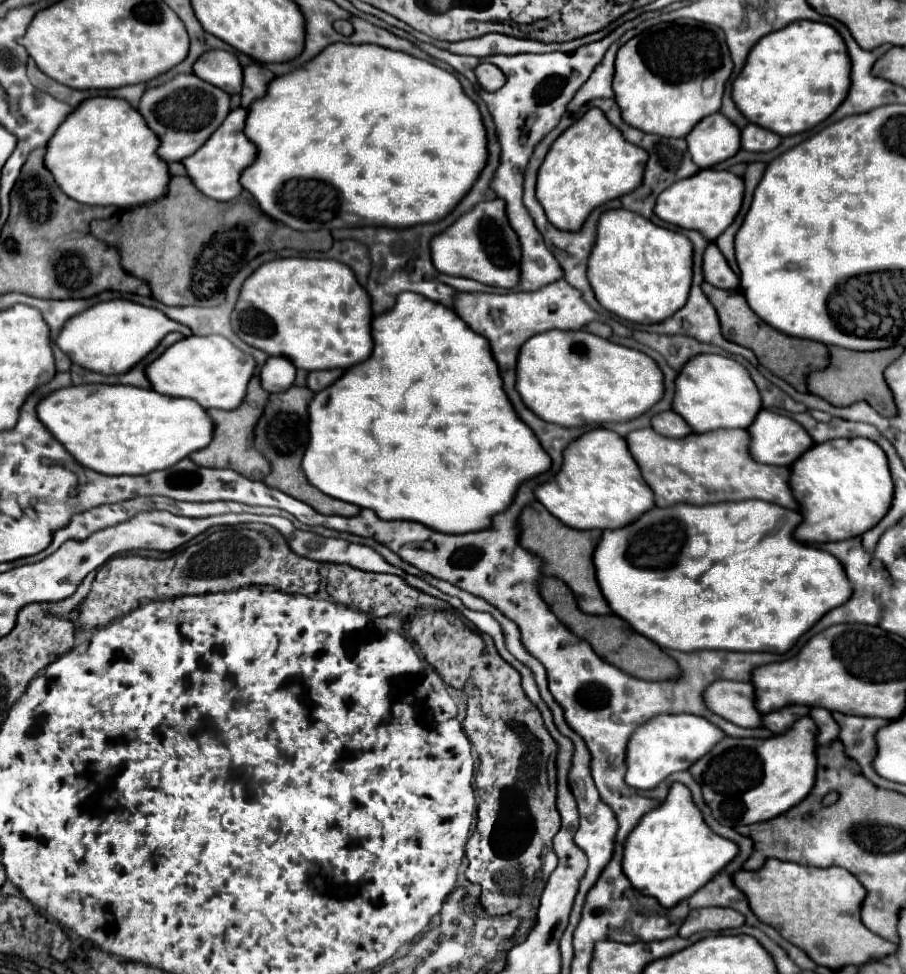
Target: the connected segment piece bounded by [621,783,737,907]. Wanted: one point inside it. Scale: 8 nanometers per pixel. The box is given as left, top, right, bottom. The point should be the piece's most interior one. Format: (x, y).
(671, 853)

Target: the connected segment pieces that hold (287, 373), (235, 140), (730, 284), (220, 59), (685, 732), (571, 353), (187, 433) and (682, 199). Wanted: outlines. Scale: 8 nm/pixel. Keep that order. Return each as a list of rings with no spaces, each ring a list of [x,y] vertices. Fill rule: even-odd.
[[[267,357],[259,371],[259,379],[267,393],[287,391],[295,381],[295,365],[285,357]]]
[[[243,107],[233,109],[209,139],[193,155],[181,161],[193,185],[211,199],[229,201],[229,199],[235,199],[243,189],[239,183],[239,175],[255,159],[255,147],[253,143],[249,143],[249,139],[243,133],[245,117],[247,117],[247,111]]]
[[[709,243],[703,253],[703,277],[707,283],[719,289],[737,289],[739,279],[729,269],[723,253],[717,249],[715,243]]]
[[[223,49],[205,51],[205,55],[201,55],[193,65],[193,73],[199,79],[213,83],[215,87],[221,87],[229,95],[235,95],[241,91],[243,67],[239,65],[239,59],[235,53],[229,53]]]
[[[679,713],[651,717],[647,723],[637,727],[637,731],[633,731],[627,743],[627,785],[635,789],[655,789],[667,775],[689,769],[689,763],[705,755],[705,751],[709,751],[709,747],[713,747],[721,735],[725,735],[721,729],[697,715]]]
[[[547,331],[531,337],[521,345],[515,387],[523,403],[541,419],[563,427],[595,427],[607,421],[629,421],[651,409],[663,397],[663,373],[645,353],[615,345],[593,333]]]
[[[81,383],[51,391],[37,403],[37,417],[77,463],[105,475],[145,475],[149,471],[171,467],[193,451],[207,447],[209,437],[213,437],[213,423],[209,423],[209,415],[195,401],[131,385]]]
[[[703,169],[697,175],[689,179],[681,179],[671,187],[667,187],[665,191],[661,191],[653,207],[653,213],[671,225],[679,225],[683,229],[695,229],[707,241],[715,241],[733,223],[735,215],[741,209],[741,201],[743,201],[741,177],[733,175],[731,171]]]

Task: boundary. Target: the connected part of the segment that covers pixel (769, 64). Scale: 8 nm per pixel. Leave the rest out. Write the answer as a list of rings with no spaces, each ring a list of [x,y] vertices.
[[[793,21],[787,27],[761,37],[753,45],[741,73],[731,87],[731,97],[749,123],[757,123],[759,127],[765,127],[781,137],[795,135],[813,129],[827,119],[835,107],[839,107],[849,89],[849,55],[841,35],[837,35],[831,25],[817,21]]]

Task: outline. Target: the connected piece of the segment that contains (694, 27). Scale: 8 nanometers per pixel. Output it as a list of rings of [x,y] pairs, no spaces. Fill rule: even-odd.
[[[697,21],[659,23],[629,39],[617,51],[613,91],[621,117],[631,127],[665,137],[685,137],[705,115],[721,107],[733,61],[719,27]]]

